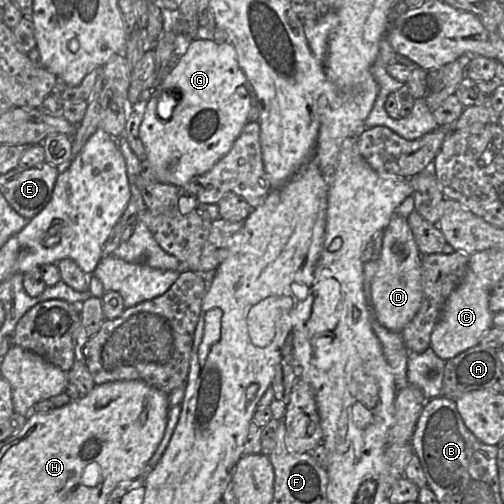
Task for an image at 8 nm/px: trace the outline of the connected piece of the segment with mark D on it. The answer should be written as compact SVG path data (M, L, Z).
M395 214L383 233L378 269L371 283L371 297L376 320L386 329L401 333L422 302L421 253L407 218Z

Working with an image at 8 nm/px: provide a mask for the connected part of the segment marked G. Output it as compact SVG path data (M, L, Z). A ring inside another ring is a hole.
M201 38L193 39L190 42L185 54L180 57L175 68L173 68L167 74L167 76L162 80L160 85L154 90L146 105L145 113L143 115L143 119L140 125L139 137L145 147L146 159L148 159L152 168L155 171L157 181L161 183L171 183L177 187L183 187L194 176L202 175L209 171L222 157L224 157L229 152L234 141L240 135L244 126L248 123L248 114L251 107L252 95L253 87L247 80L246 76L244 75L238 64L237 53L235 47L231 43L218 43L215 40L206 40ZM164 92L176 92L177 96L179 96L179 102L174 108L171 117L168 120L161 119L157 114L157 103L160 95Z

